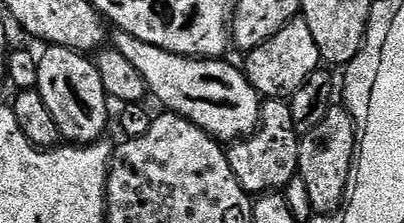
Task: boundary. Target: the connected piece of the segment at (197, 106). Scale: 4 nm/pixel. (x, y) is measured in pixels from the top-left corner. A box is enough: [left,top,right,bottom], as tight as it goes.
[119,38,263,142]

